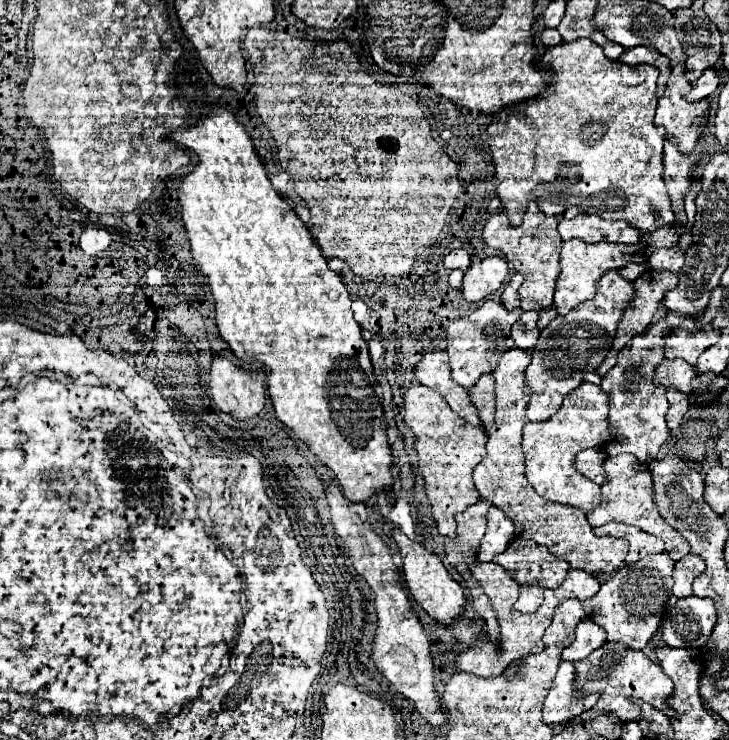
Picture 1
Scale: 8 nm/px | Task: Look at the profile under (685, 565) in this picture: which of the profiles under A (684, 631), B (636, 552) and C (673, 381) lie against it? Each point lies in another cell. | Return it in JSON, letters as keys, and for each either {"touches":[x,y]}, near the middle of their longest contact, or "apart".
{"A":{"touches":[684,597]},"B":"apart","C":"apart"}

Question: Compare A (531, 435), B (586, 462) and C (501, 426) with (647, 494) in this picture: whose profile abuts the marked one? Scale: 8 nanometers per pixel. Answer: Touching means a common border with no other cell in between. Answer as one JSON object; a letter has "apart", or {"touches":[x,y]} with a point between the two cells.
{"A":{"touches":[599,501]},"B":{"touches":[605,472]},"C":{"touches":[588,521]}}

